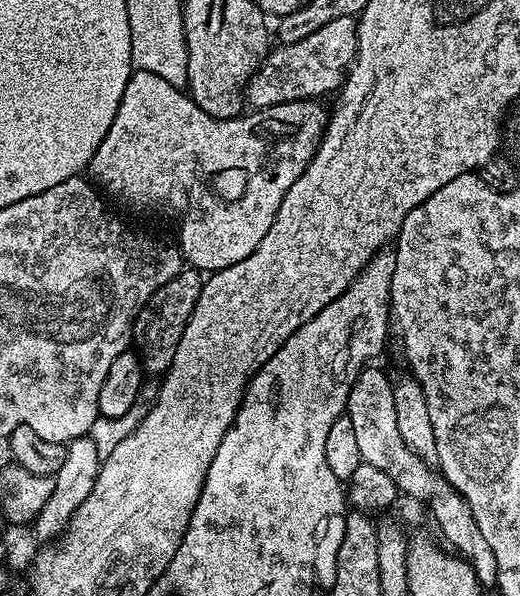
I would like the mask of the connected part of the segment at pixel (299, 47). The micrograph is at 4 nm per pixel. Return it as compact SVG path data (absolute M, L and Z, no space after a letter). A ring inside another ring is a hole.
M356 17L333 18L333 22L325 22L321 30L313 30L313 34L301 38L301 42L272 47L263 59L263 65L252 74L246 85L246 103L258 110L294 100L323 98L326 92L338 93L347 69L357 54L358 29L359 21Z

